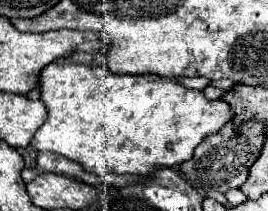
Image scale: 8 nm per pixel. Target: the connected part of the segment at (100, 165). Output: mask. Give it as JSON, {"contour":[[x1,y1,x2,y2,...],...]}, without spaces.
{"contour":[[52,62,48,66,42,68,40,72,40,100,46,104,48,108,48,120,44,122,44,126,34,134,30,146,36,152,54,152,60,156,66,156,74,162,78,162,86,172,92,174,140,174,140,176,148,176,158,168,172,168,182,164,184,160,192,158,194,148,210,134,218,132,230,118,232,118,232,110,224,100,208,100,200,90,190,90,180,86,174,80,148,80,144,76,128,76,128,74,114,74,110,70,106,70,104,66,96,64,96,66,82,66,82,64,62,64,62,62]]}

